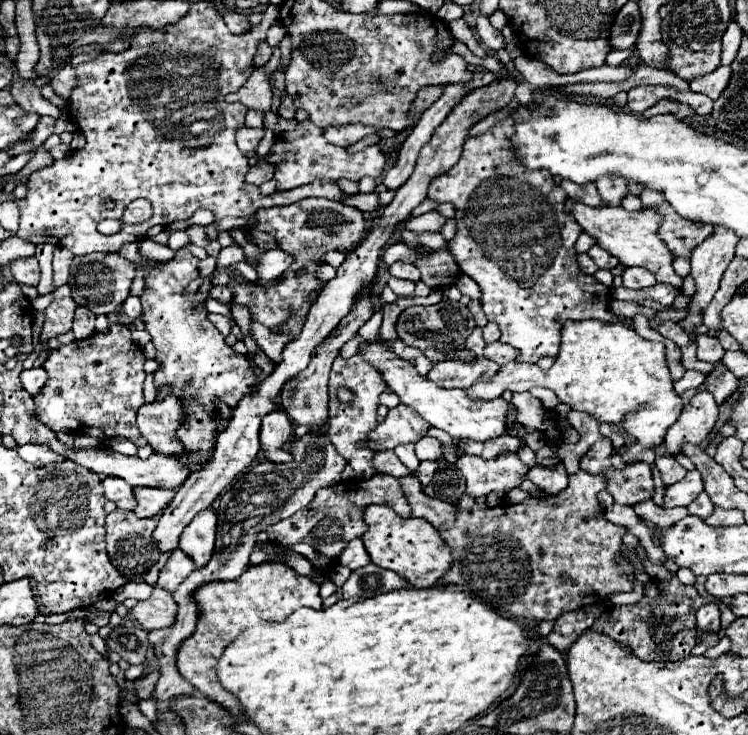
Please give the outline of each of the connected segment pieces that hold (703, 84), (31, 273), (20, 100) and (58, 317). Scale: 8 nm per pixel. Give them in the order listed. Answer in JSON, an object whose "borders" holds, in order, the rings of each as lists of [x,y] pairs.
{"borders":[[[[718,67],[712,73],[706,73],[702,77],[696,77],[690,81],[690,89],[692,91],[700,91],[704,95],[708,95],[710,99],[718,97],[724,91],[724,85],[728,85],[728,77],[730,77],[732,69],[730,67]]],[[[22,257],[10,265],[14,281],[24,283],[24,285],[38,285],[40,281],[40,269],[38,261],[34,257]]],[[[18,79],[12,83],[10,93],[14,97],[14,101],[28,113],[38,113],[38,115],[50,115],[54,119],[58,119],[60,109],[56,105],[52,105],[48,99],[42,97],[40,89],[34,85],[32,79]]],[[[70,297],[54,299],[44,315],[46,315],[46,321],[42,325],[40,341],[46,345],[50,337],[56,337],[72,329],[72,299]]]]}

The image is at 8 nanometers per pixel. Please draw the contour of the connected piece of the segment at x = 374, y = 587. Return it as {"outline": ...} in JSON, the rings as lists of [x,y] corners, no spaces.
{"outline":[[[370,563],[366,567],[352,571],[348,581],[342,585],[342,591],[344,599],[350,599],[350,597],[374,597],[404,587],[408,587],[408,581],[404,577]]]}

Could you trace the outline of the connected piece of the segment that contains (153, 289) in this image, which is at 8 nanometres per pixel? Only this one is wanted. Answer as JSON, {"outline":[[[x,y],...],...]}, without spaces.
{"outline":[[[188,247],[176,251],[170,261],[152,261],[142,257],[142,263],[136,263],[136,269],[144,275],[144,293],[142,301],[142,321],[144,329],[152,335],[152,343],[156,347],[156,359],[162,363],[160,371],[156,371],[156,387],[172,385],[176,397],[188,405],[188,425],[180,429],[180,441],[188,445],[194,463],[208,461],[208,453],[212,453],[212,445],[216,441],[216,433],[212,433],[212,421],[208,421],[208,409],[212,409],[212,397],[220,397],[226,405],[236,405],[248,389],[256,383],[254,365],[238,355],[230,345],[224,343],[224,337],[214,329],[208,319],[208,311],[202,303],[194,303],[200,293],[186,293],[186,285],[194,281],[198,271],[198,259],[190,253]]]}

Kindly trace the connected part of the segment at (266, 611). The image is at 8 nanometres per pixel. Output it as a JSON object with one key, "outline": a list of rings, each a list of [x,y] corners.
{"outline":[[[276,561],[250,565],[234,581],[210,581],[200,585],[192,593],[192,599],[198,607],[196,629],[188,639],[180,643],[176,655],[180,675],[186,681],[190,681],[204,697],[212,697],[212,701],[220,703],[234,717],[240,717],[240,705],[236,705],[236,699],[230,697],[230,693],[220,685],[220,681],[216,681],[214,667],[220,653],[224,651],[224,645],[234,641],[244,629],[252,627],[258,621],[284,621],[298,607],[323,609],[319,590],[319,585],[316,585],[310,577],[302,577],[300,583],[300,577],[292,567]]]}

